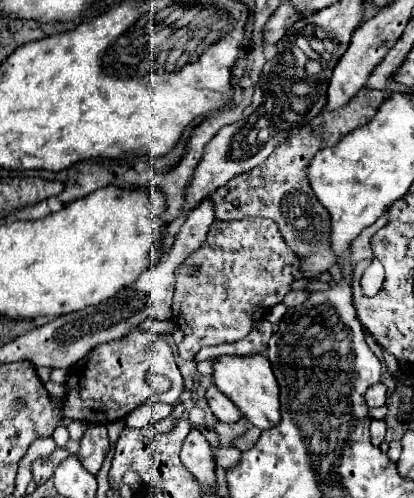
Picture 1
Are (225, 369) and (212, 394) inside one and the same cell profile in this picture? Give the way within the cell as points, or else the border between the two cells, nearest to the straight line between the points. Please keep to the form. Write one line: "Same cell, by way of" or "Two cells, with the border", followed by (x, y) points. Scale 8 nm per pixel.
Two cells, with the border (214, 384), (220, 389), (220, 392), (223, 392), (239, 408), (239, 411), (242, 413), (243, 417)

